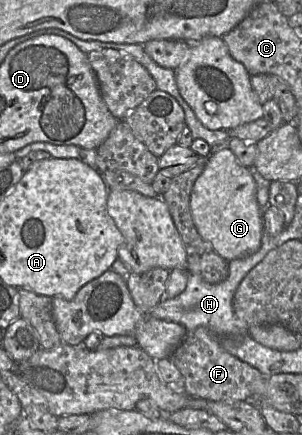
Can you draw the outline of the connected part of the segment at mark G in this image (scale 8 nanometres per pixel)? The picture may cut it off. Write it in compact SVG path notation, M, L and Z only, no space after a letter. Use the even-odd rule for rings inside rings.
M228 147L209 156L203 172L193 185L190 208L198 233L213 247L217 254L227 261L245 258L259 250L264 233L264 209L261 209L257 201L257 184L252 169L241 165Z

